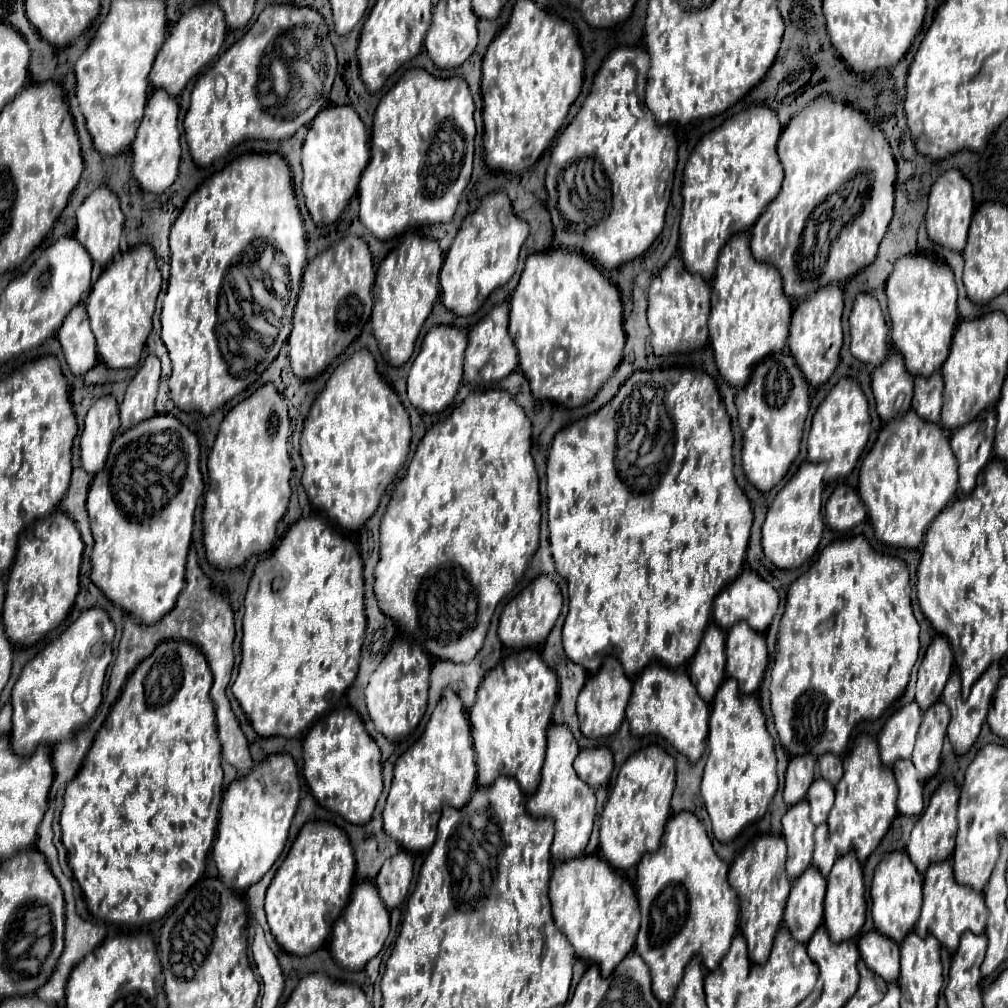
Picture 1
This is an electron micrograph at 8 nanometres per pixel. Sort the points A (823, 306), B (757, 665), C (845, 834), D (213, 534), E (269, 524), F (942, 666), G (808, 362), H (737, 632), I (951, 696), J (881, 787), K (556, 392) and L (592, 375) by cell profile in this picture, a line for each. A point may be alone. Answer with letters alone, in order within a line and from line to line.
A G
B H
C J
D E
F
I
K L

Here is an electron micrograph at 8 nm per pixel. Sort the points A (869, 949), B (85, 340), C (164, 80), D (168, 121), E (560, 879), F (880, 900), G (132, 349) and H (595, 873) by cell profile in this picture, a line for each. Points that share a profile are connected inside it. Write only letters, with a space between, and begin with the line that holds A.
A
B
C
D
E H
F
G

